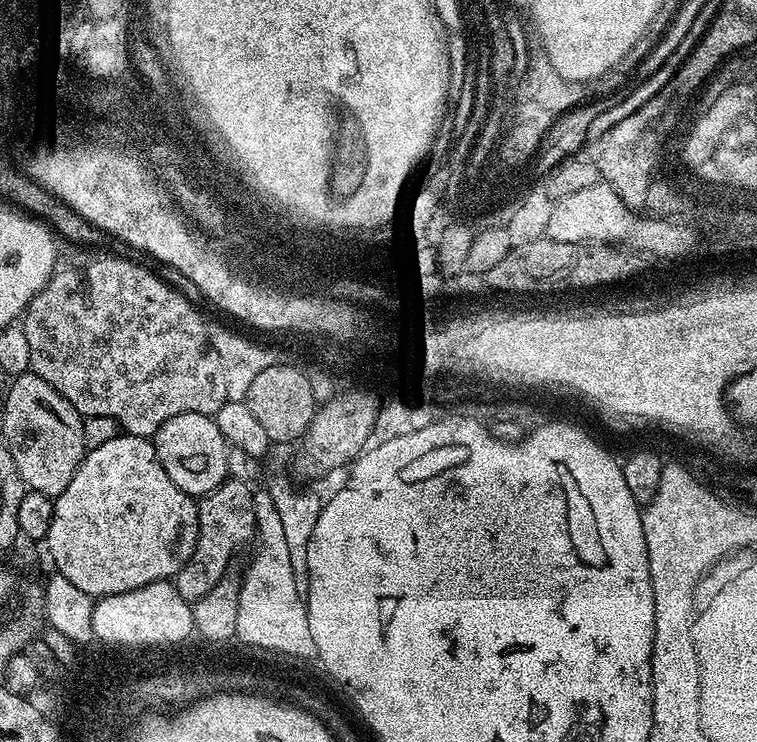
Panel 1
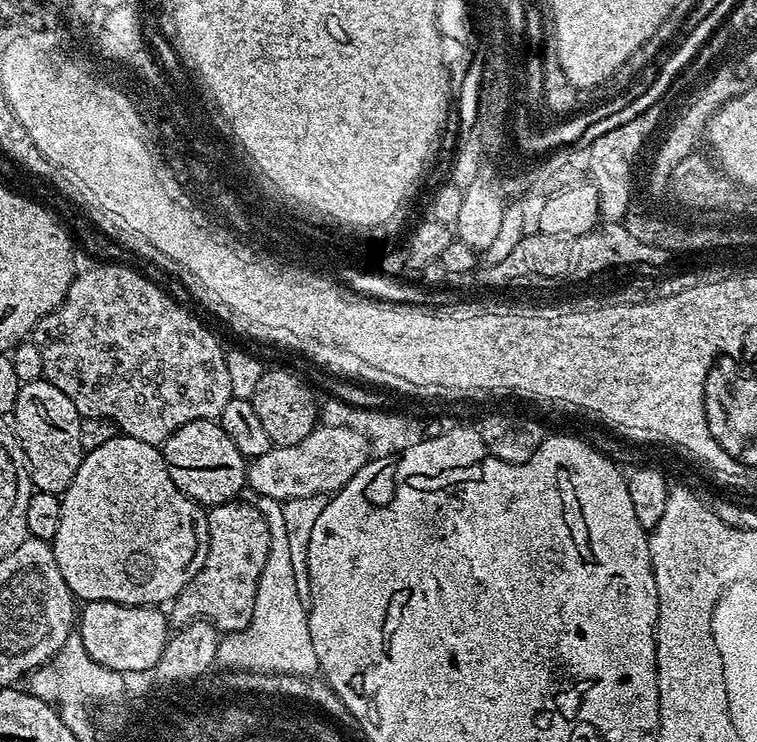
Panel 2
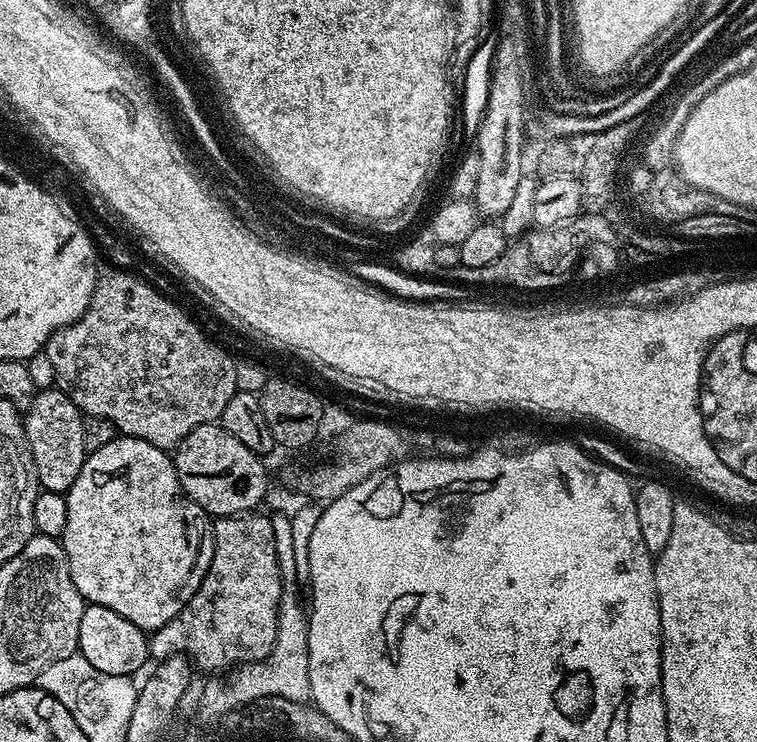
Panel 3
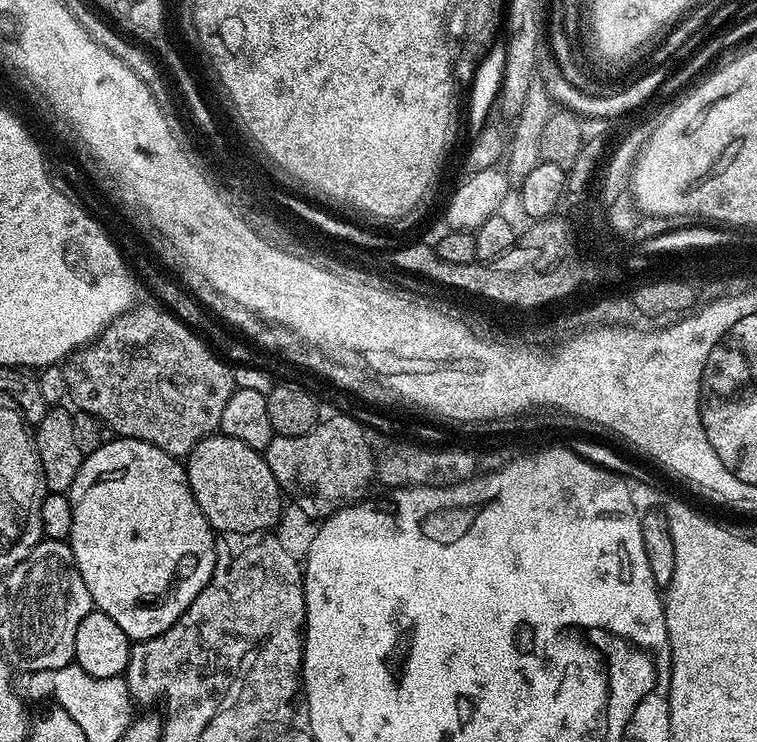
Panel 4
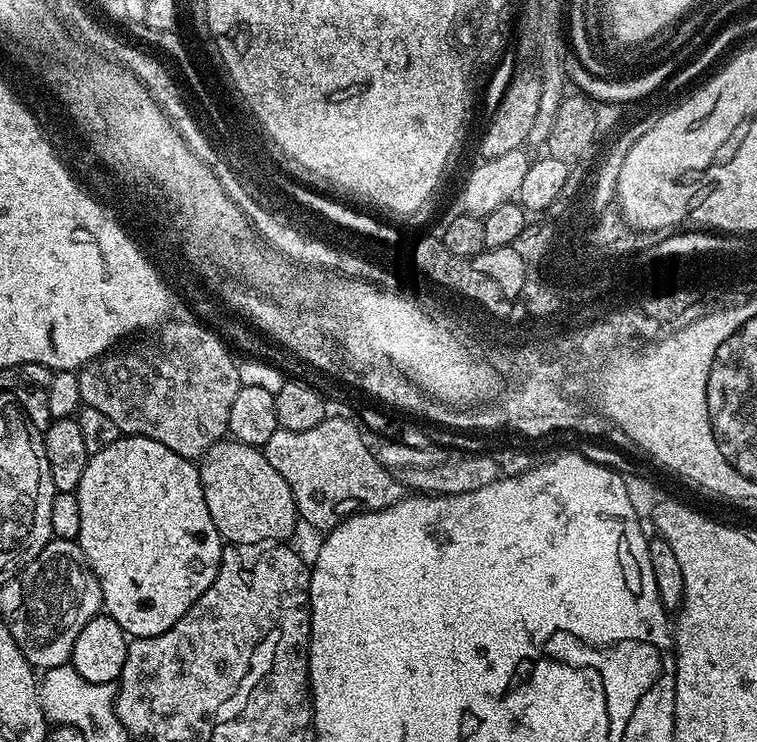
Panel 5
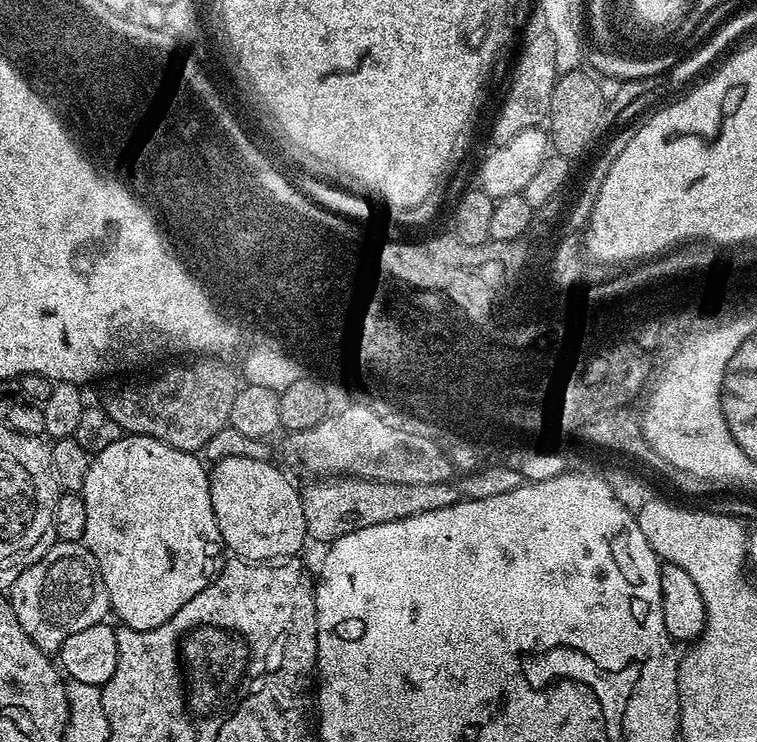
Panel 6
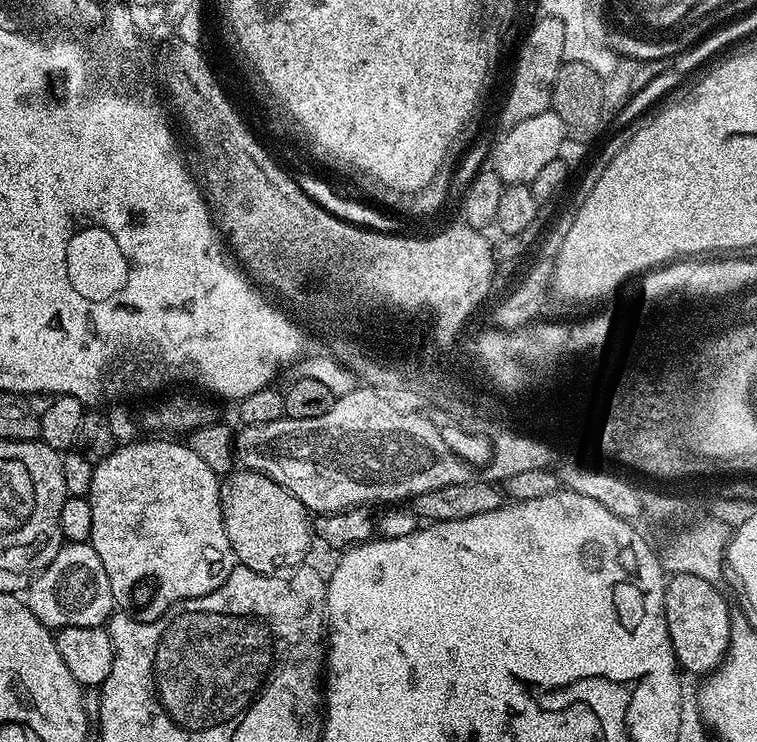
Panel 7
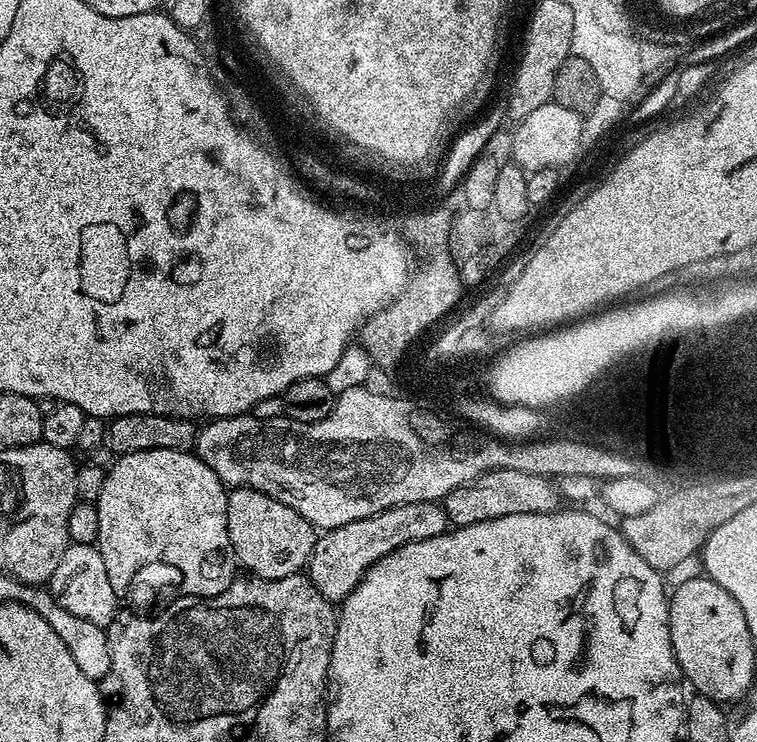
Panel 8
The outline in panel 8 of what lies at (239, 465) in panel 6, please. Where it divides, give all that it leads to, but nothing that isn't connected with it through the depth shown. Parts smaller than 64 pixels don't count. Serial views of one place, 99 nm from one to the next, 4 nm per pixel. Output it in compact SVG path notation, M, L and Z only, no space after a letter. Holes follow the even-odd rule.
M232 488L228 492L226 522L239 567L264 580L297 575L307 565L318 535L298 510L290 510L278 498L253 488Z

